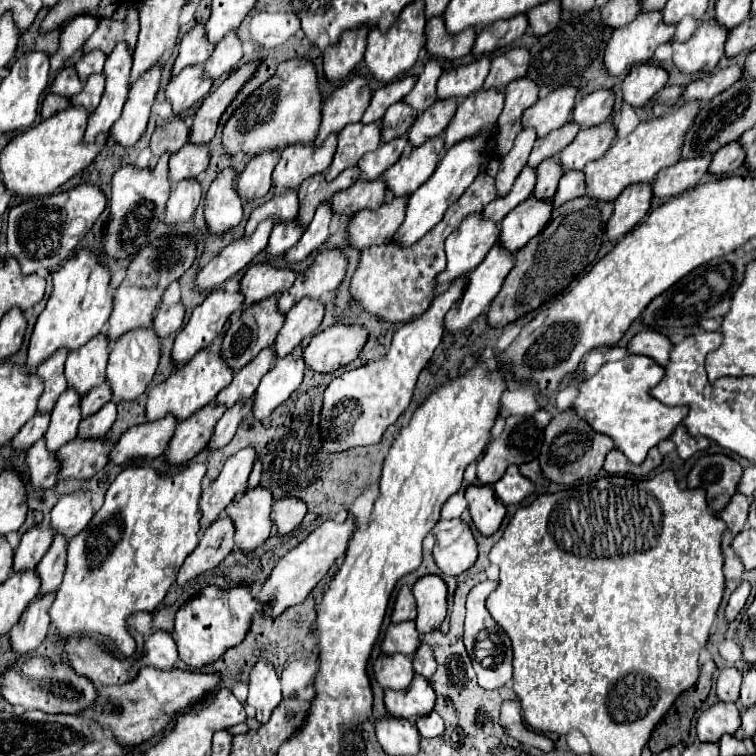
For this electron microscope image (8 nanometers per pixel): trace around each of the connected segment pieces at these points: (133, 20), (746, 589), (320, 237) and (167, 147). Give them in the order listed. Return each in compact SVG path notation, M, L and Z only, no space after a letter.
M136 3L122 11L122 15L114 15L112 19L100 19L94 35L84 43L84 53L92 49L100 49L106 55L112 53L116 43L120 41L136 41L138 37L138 11Z
M744 581L744 583L740 583L740 587L732 593L732 597L730 597L728 605L726 605L726 621L728 621L728 623L734 621L736 615L742 611L742 607L744 607L748 595L750 595L750 583Z
M322 203L322 207L318 207L318 211L314 213L314 219L306 227L302 239L290 251L286 251L286 261L290 263L304 261L312 251L320 249L330 235L328 227L332 217L334 217L334 211L330 211L330 203Z
M176 117L170 123L156 127L156 131L152 133L152 139L150 139L150 147L152 147L150 167L154 167L158 163L162 153L166 153L166 151L176 153L180 147L184 147L188 143L188 133L190 133L190 127L184 121L184 117Z

